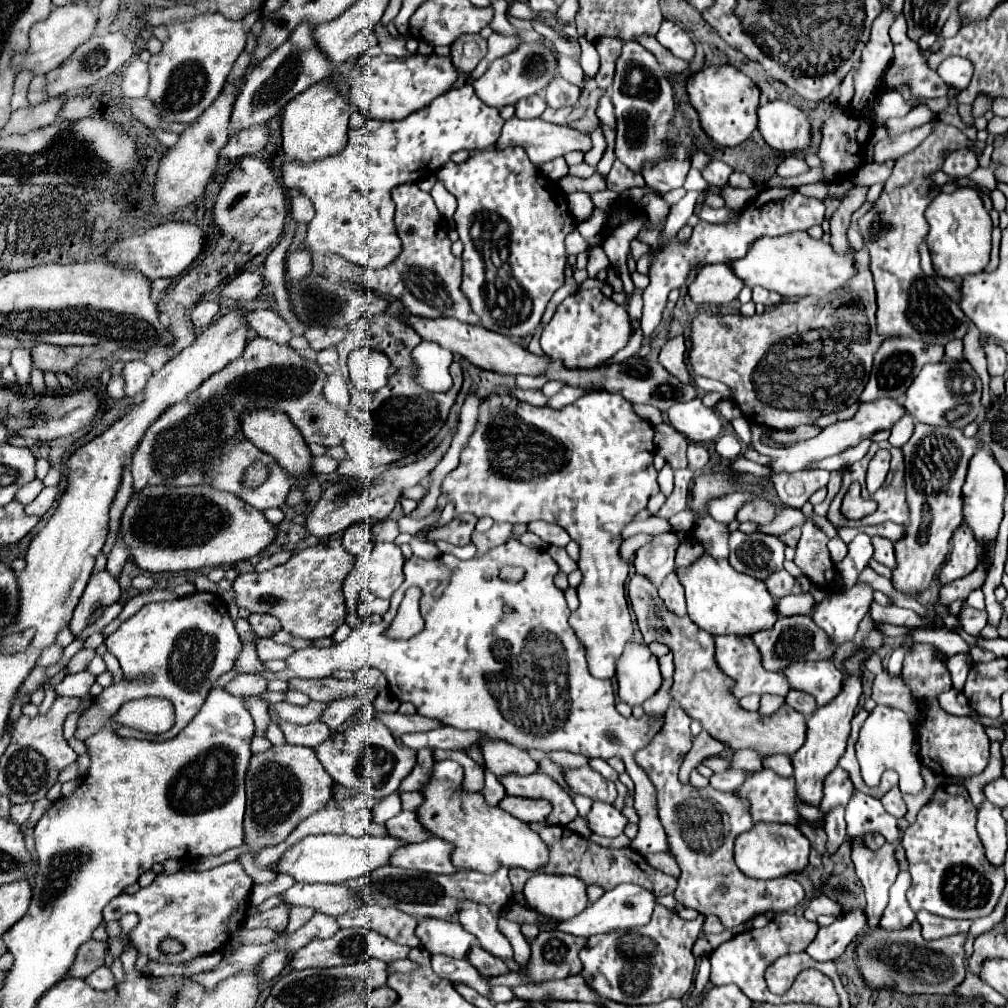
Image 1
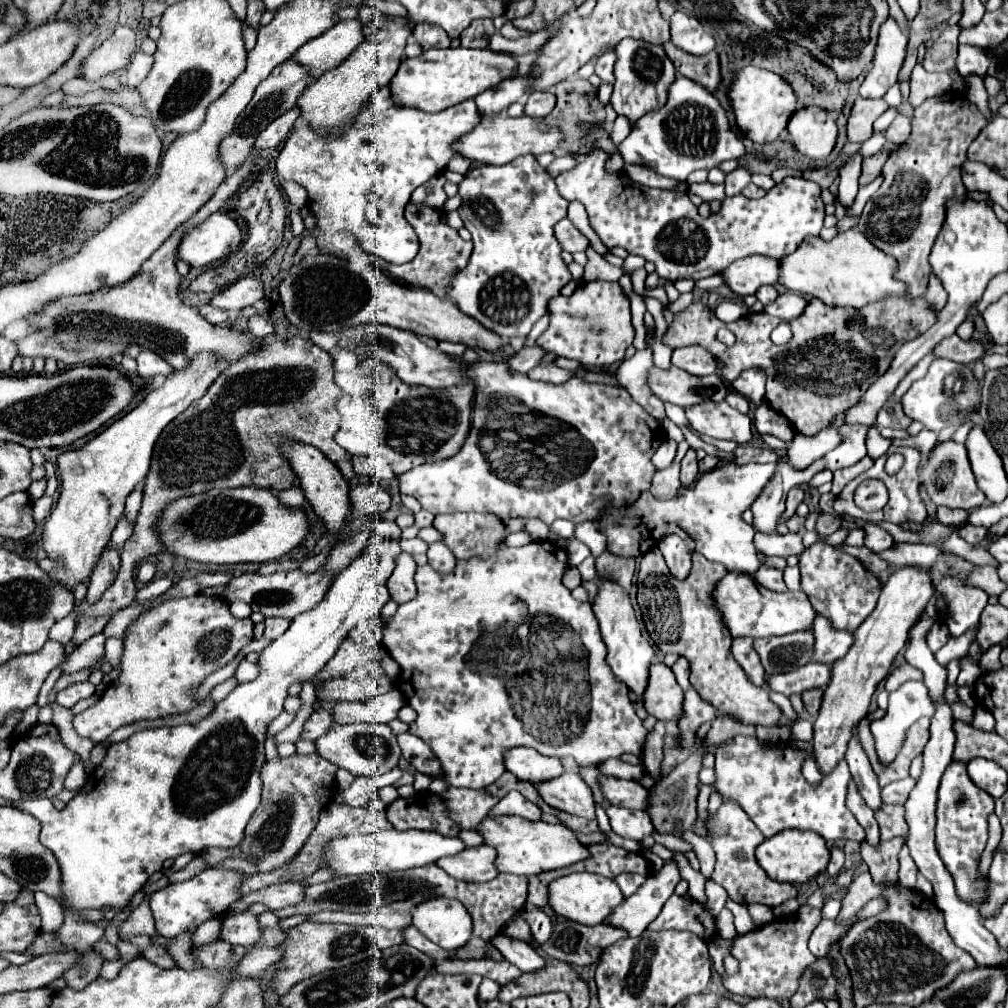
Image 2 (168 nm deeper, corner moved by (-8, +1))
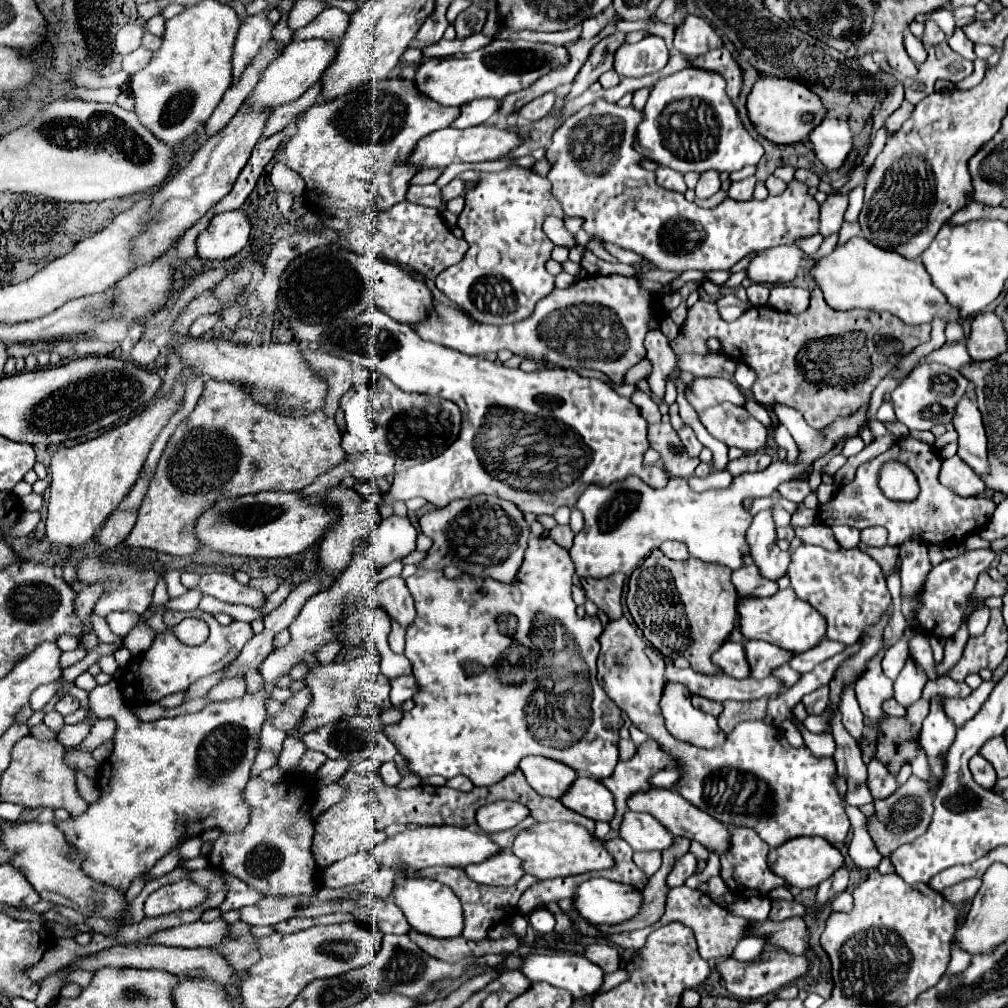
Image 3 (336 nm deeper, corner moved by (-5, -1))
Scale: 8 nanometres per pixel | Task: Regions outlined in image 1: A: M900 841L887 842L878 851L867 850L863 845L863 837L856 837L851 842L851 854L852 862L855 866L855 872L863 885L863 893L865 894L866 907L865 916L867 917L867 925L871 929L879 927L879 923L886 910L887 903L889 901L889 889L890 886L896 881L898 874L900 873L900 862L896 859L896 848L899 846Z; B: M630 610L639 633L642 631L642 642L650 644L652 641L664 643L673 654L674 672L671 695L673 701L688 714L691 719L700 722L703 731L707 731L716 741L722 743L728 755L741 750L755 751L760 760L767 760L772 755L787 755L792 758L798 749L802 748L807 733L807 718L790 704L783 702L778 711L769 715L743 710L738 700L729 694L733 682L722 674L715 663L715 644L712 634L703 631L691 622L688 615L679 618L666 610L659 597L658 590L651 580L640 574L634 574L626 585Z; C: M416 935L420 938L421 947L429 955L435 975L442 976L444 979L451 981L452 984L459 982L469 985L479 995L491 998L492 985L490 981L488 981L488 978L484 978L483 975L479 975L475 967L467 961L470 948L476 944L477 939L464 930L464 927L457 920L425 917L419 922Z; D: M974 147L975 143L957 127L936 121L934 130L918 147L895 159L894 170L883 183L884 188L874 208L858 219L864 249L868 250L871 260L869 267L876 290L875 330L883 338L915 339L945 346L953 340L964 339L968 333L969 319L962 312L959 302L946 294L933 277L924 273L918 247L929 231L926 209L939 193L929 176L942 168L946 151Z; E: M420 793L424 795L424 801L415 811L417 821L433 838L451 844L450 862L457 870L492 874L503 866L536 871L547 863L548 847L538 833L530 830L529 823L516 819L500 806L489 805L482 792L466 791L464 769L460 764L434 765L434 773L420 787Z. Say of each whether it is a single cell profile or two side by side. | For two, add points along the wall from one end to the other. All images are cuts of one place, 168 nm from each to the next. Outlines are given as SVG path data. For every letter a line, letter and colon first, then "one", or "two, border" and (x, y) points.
A: one
B: one
C: two, border (429, 955), (441, 953), (451, 958), (466, 959)
D: one
E: one

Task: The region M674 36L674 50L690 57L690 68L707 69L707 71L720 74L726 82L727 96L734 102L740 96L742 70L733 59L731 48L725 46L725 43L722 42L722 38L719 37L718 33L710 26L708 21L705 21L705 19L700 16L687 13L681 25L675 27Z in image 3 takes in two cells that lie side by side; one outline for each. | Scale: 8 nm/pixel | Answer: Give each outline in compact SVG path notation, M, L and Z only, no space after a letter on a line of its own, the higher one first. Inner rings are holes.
M686 14L680 26L675 27L674 50L685 56L696 57L725 46L722 38L700 16Z
M729 46L710 50L701 56L689 58L690 68L707 69L725 79L726 93L733 102L740 96L742 85L742 70L732 57Z

